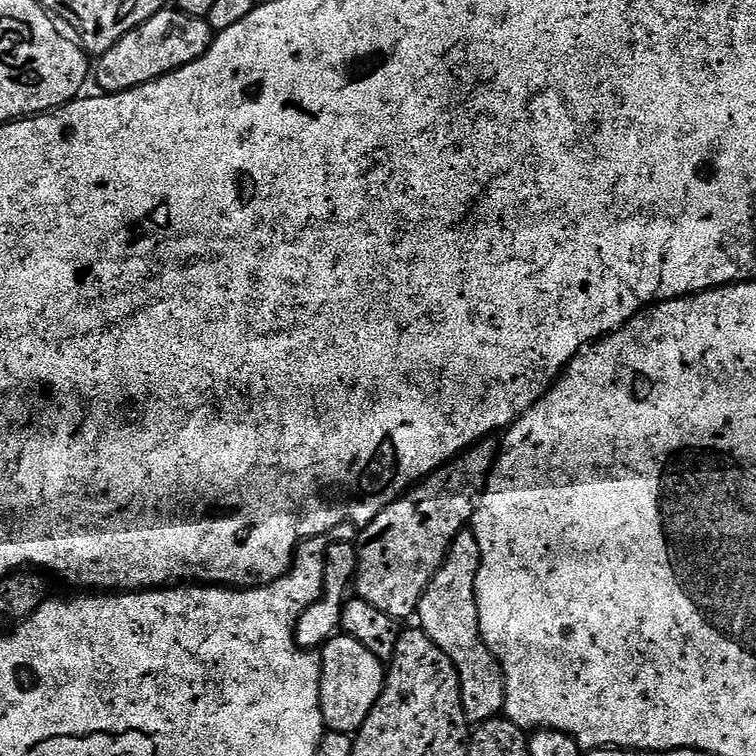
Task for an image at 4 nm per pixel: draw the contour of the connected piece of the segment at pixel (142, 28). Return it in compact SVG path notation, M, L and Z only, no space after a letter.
M178 10L155 12L146 22L127 32L94 60L94 84L101 93L125 92L162 78L190 62L200 60L211 46L214 33L207 20L191 20Z

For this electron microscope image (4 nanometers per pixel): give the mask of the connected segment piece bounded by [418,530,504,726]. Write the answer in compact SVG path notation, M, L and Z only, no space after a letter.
M470 530L460 532L448 548L444 565L434 574L430 586L422 594L418 624L424 633L454 662L460 679L460 697L469 725L497 719L504 711L504 671L496 655L486 646L478 626L476 579L480 569L478 542Z

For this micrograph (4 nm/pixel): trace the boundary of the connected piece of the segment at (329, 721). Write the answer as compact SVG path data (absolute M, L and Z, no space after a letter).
M343 634L332 636L322 651L320 658L320 705L324 715L324 727L330 732L355 734L366 722L370 710L378 702L384 689L386 664L370 654L362 642Z

